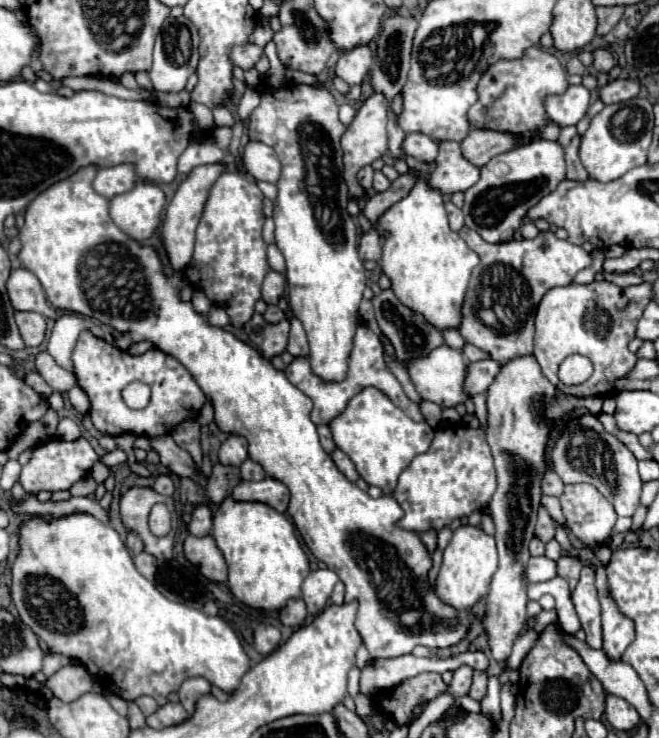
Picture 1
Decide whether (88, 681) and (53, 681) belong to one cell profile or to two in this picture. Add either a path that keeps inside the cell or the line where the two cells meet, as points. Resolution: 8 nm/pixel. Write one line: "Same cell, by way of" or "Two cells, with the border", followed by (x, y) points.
Same cell, by way of (70, 688)

